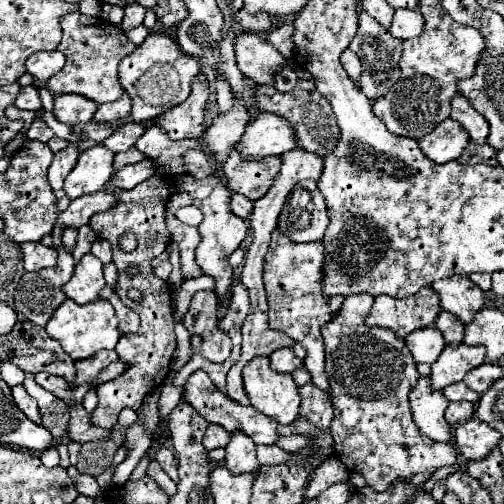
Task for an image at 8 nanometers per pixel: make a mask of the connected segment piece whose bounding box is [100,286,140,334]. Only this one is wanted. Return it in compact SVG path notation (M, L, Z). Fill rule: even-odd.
M108 286L100 292L100 296L102 298L106 298L106 300L110 300L112 302L112 306L116 308L116 316L118 316L118 320L120 320L120 324L118 324L118 328L120 328L120 332L122 334L132 334L136 333L140 327L140 318L134 310L130 310L128 306L124 306L122 302L120 302L120 298L116 296L116 292L114 290L110 290Z

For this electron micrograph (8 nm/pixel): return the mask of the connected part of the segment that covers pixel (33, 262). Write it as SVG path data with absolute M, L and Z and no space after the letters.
M26 242L20 246L22 250L22 260L24 260L24 268L28 272L34 272L34 270L42 270L42 268L50 268L56 264L56 250L54 248L46 248L42 246L40 242Z

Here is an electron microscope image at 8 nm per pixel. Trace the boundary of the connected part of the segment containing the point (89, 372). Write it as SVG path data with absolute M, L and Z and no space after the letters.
M100 350L90 358L84 360L76 360L76 380L74 386L84 384L84 382L92 382L102 368L106 368L110 362L116 362L118 354L114 350Z

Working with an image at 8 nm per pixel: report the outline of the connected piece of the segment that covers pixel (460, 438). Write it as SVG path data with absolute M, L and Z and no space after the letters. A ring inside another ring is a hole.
M470 418L456 426L454 438L456 438L460 452L468 460L480 460L492 452L492 448L500 442L502 436L500 436L500 432L490 428L486 422L478 420L478 418Z

